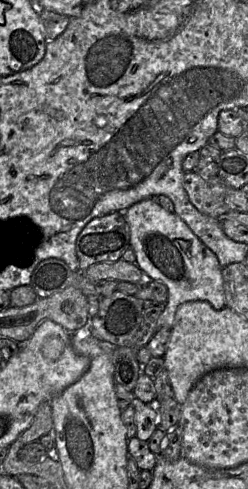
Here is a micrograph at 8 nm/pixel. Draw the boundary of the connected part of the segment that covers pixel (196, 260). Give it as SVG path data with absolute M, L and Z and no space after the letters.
M148 198L130 206L124 212L129 227L130 248L135 252L137 266L147 280L160 281L168 288L168 299L158 319L158 329L171 329L177 308L186 302L206 301L215 310L225 304L222 267L216 255L202 243L188 225Z

